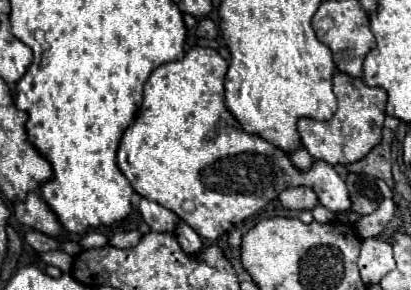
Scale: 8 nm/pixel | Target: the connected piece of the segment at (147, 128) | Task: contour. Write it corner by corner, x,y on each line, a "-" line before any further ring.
195,46
183,56
183,60
163,64
151,72
145,84
141,112
137,120
125,130
117,152
117,164
135,192
173,210
201,238
207,240
219,238
231,226
253,216
257,210
261,210
265,204
275,200
285,188
291,186
311,186
319,194
321,204
331,212
351,210
349,190
333,166
329,166
327,162
315,162
311,170
299,172
285,152
259,136
247,134
239,126
239,122
225,108
223,102
225,74
227,62
217,54
217,50
203,46

